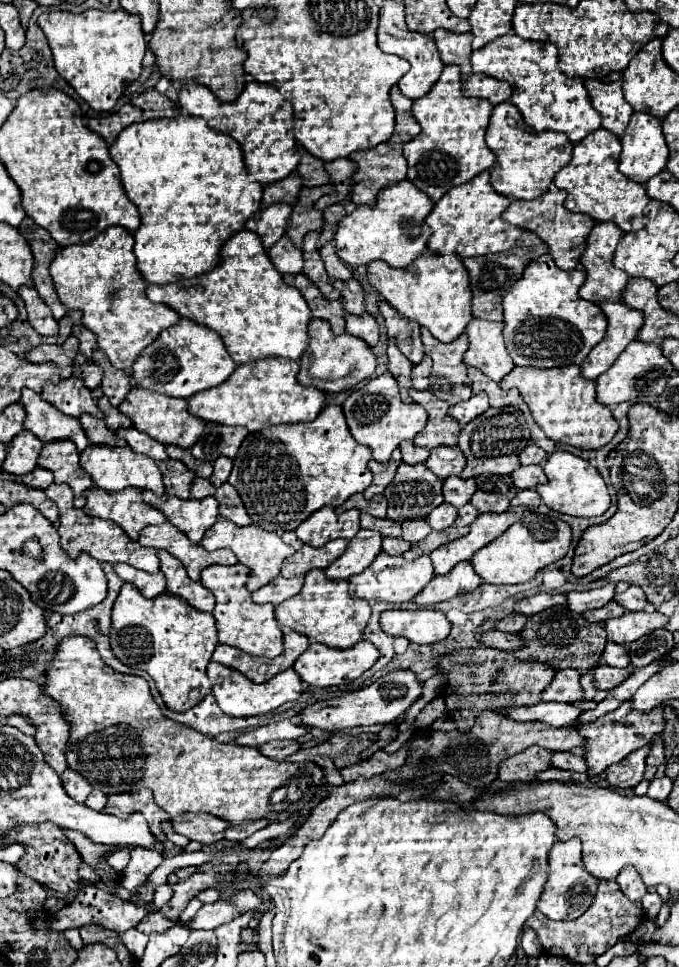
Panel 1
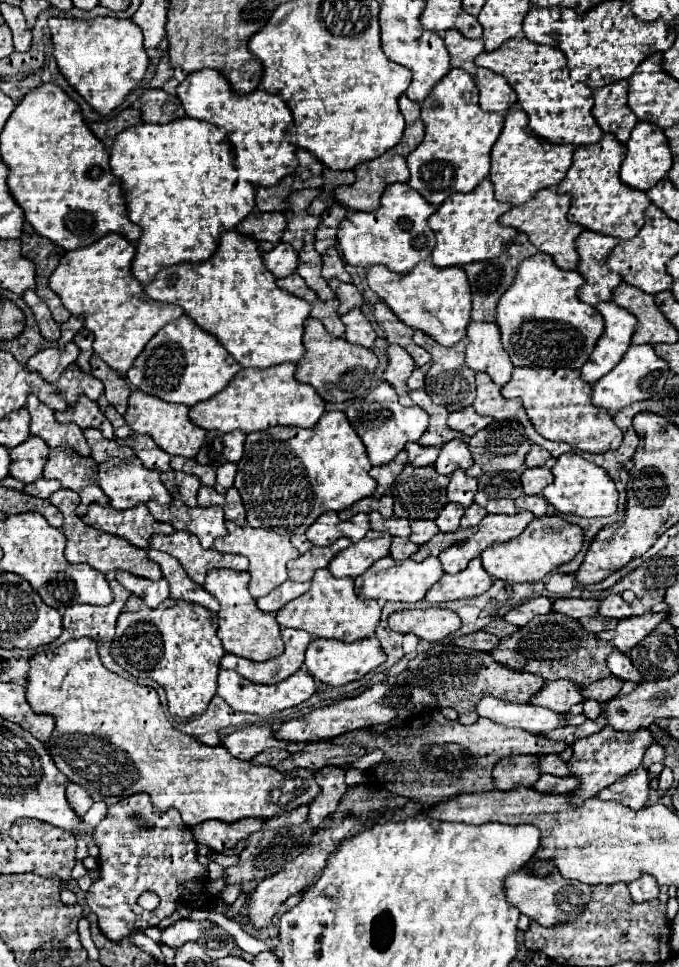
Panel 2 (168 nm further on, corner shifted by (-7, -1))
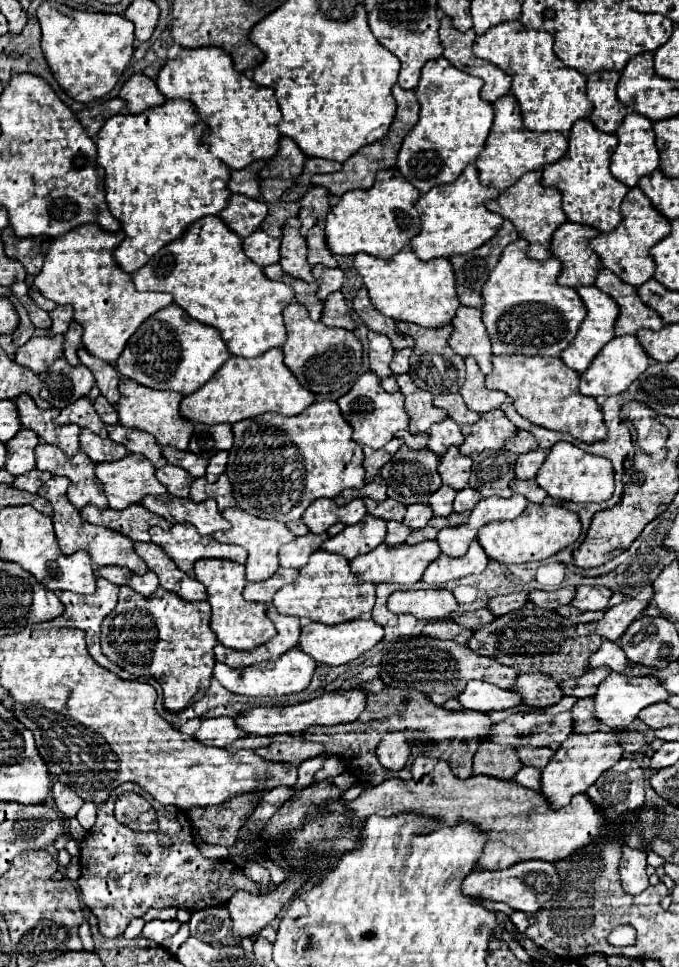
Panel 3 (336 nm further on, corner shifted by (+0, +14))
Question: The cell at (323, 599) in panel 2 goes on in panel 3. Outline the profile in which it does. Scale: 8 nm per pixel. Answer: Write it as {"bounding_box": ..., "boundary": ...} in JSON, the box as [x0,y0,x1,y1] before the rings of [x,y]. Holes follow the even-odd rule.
{"bounding_box":[273,549,375,625],"boundary":[[[321,549],[309,557],[309,563],[305,567],[301,567],[299,577],[293,583],[279,589],[279,593],[275,593],[273,599],[273,605],[281,615],[295,615],[301,619],[319,621],[327,625],[337,625],[369,615],[373,603],[375,603],[375,585],[359,581],[351,573],[349,561],[343,555],[327,553]]]}

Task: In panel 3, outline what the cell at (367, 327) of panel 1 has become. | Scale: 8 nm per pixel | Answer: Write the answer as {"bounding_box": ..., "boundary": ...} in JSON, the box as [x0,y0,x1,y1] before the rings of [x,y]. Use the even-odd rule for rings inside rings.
{"bounding_box":[321,291,355,331],"boundary":[[[335,291],[335,293],[331,293],[331,295],[325,299],[321,323],[329,325],[329,327],[343,327],[343,329],[349,329],[349,331],[355,329],[353,319],[351,319],[351,315],[349,315],[349,309],[347,309],[347,305],[345,305],[345,299],[343,299],[341,291]]]}

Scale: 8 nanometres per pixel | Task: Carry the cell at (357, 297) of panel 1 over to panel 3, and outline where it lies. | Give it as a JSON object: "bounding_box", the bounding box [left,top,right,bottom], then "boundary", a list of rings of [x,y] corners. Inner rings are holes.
{"bounding_box":[313,265,343,301],"boundary":[[[315,265],[313,267],[313,275],[315,275],[315,281],[319,285],[317,289],[317,297],[323,301],[329,293],[333,291],[339,291],[341,285],[343,285],[343,271],[341,269],[329,269],[329,267],[323,267],[323,265]]]}

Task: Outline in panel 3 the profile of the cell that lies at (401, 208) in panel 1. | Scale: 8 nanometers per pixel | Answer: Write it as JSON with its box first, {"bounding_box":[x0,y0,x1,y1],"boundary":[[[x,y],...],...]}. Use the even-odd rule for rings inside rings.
{"bounding_box":[325,169,421,259],"boundary":[[[399,169],[379,171],[371,189],[347,191],[325,219],[325,241],[333,255],[367,253],[373,257],[389,259],[399,253],[421,229],[419,213],[413,203],[419,191],[399,173]]]}

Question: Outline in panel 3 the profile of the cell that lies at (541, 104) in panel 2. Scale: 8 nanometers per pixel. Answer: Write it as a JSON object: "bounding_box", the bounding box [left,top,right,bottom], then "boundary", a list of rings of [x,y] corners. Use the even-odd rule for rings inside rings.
{"bounding_box":[473,21,591,133],"boundary":[[[505,21],[501,25],[491,27],[491,31],[477,35],[473,53],[479,59],[491,61],[507,75],[511,73],[513,85],[511,93],[519,101],[523,125],[529,131],[557,131],[569,133],[571,125],[577,119],[585,119],[591,113],[591,101],[585,93],[587,77],[575,69],[565,67],[553,53],[553,37],[551,33],[531,31],[521,25],[521,21]]]}

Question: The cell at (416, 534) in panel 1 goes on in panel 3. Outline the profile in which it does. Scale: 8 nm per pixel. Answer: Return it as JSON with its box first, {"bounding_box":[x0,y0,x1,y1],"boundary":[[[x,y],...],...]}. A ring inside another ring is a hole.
{"bounding_box":[403,503,433,529],"boundary":[[[421,503],[411,504],[406,507],[403,523],[407,527],[411,527],[411,529],[423,529],[429,523],[431,517],[433,517],[433,511],[431,511],[429,505]]]}

